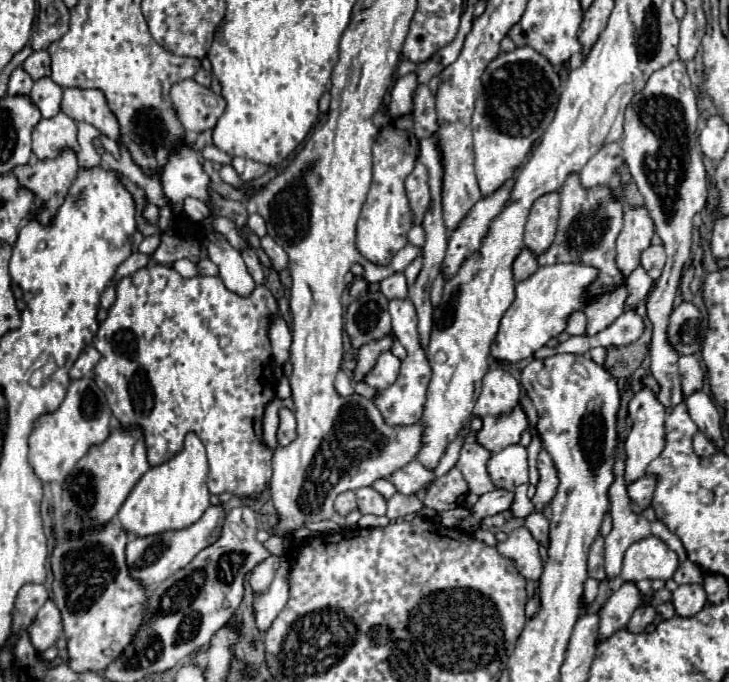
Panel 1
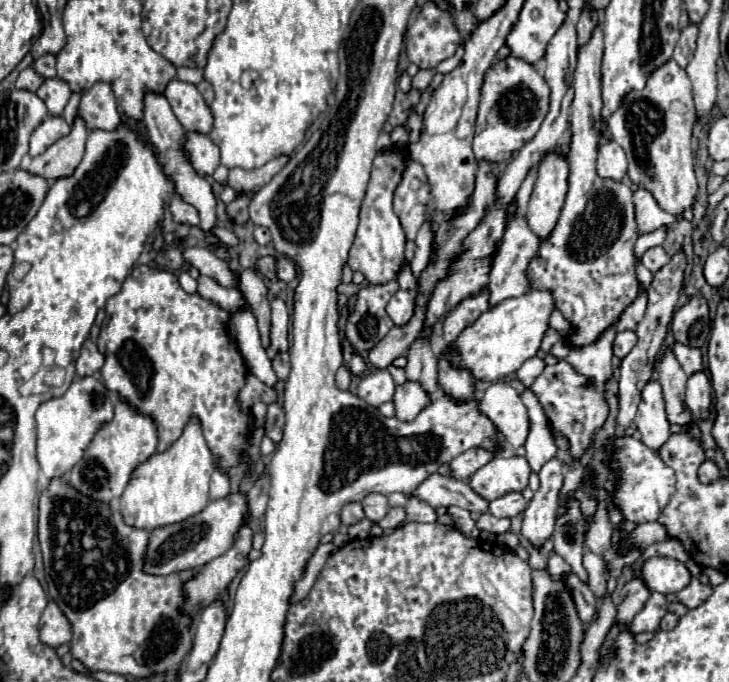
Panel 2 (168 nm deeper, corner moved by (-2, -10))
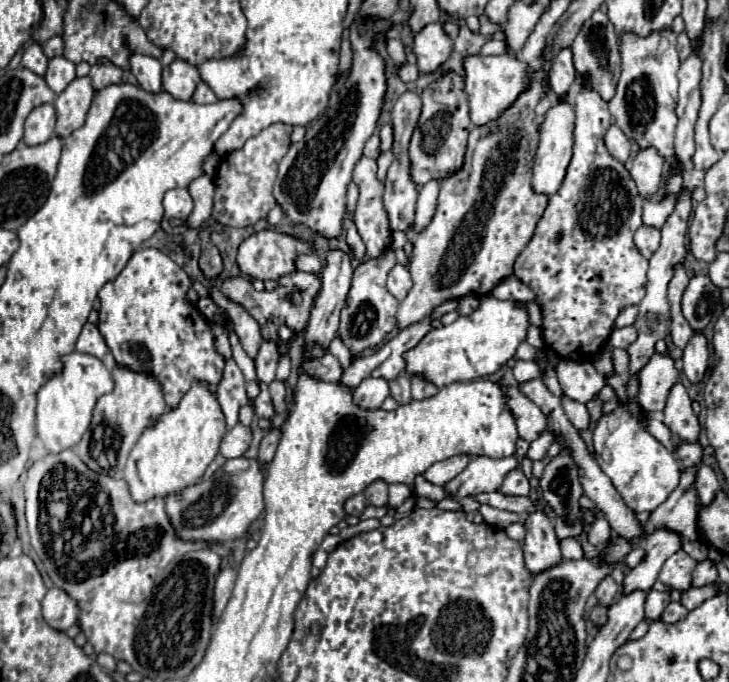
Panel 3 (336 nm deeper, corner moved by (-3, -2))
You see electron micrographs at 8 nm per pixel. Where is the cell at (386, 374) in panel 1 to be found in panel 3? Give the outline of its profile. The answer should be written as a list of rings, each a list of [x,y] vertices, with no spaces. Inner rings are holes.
[[[367,377],[353,391],[353,403],[357,403],[361,409],[379,409],[387,395],[389,395],[389,383],[385,379]]]

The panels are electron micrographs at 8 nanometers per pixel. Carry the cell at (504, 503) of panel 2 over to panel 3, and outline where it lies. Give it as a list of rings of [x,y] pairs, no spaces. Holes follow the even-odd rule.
[[[521,467],[509,471],[509,475],[505,475],[505,481],[499,489],[505,495],[529,495],[529,479],[523,475]]]

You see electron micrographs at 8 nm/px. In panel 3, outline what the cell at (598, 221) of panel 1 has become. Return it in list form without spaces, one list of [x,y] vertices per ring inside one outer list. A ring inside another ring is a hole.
[[[579,89],[573,97],[575,103],[575,145],[573,159],[567,167],[567,175],[555,195],[549,197],[543,217],[537,223],[535,235],[521,251],[515,263],[515,277],[523,281],[537,297],[543,323],[541,333],[545,347],[561,355],[559,359],[591,361],[593,357],[569,357],[569,355],[595,355],[607,343],[619,311],[627,305],[637,305],[645,295],[647,283],[647,259],[637,251],[633,233],[641,225],[643,201],[627,167],[613,159],[603,143],[605,131],[611,125],[607,103],[593,89]]]

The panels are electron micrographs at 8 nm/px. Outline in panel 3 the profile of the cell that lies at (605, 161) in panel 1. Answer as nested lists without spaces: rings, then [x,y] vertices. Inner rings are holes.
[[[615,123],[607,129],[605,145],[607,145],[609,153],[611,153],[617,161],[625,163],[625,161],[629,159],[629,147],[631,147],[631,145],[629,145],[629,139],[625,137],[625,133],[623,133]]]

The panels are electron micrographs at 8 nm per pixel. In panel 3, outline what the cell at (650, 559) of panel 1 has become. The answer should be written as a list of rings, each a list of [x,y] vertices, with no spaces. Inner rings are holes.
[[[679,549],[675,555],[671,555],[659,573],[659,579],[669,587],[677,591],[687,591],[691,587],[691,573],[695,569],[697,561],[691,559],[683,549]]]

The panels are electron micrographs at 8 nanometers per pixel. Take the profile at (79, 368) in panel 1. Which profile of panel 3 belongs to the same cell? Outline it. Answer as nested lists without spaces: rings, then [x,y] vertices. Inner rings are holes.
[[[85,323],[85,325],[83,325],[81,335],[79,335],[79,339],[77,339],[77,351],[95,355],[95,357],[99,357],[99,359],[109,351],[107,345],[105,345],[103,335],[101,335],[99,329],[97,329],[97,325],[93,325],[93,323]]]

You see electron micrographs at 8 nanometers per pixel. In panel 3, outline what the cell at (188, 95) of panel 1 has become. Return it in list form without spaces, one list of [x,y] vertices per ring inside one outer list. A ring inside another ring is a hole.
[[[175,59],[171,65],[163,67],[163,89],[171,93],[175,99],[189,101],[199,83],[201,77],[197,67],[185,63],[183,59]]]

